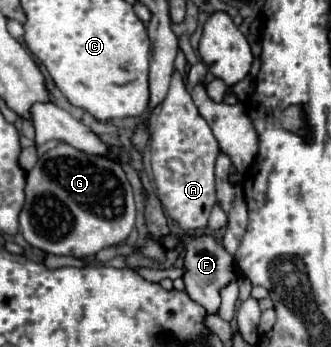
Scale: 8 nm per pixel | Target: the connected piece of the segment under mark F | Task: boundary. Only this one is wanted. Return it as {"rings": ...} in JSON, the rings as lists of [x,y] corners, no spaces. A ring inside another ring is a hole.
{"rings":[[[202,235],[202,237],[180,237],[184,241],[184,249],[186,249],[186,275],[184,275],[184,285],[186,285],[186,293],[190,295],[190,299],[194,299],[196,303],[200,303],[208,313],[216,313],[220,307],[220,295],[218,291],[228,285],[232,279],[236,279],[236,267],[234,267],[234,257],[222,247],[222,243],[218,243],[212,235]]]}

